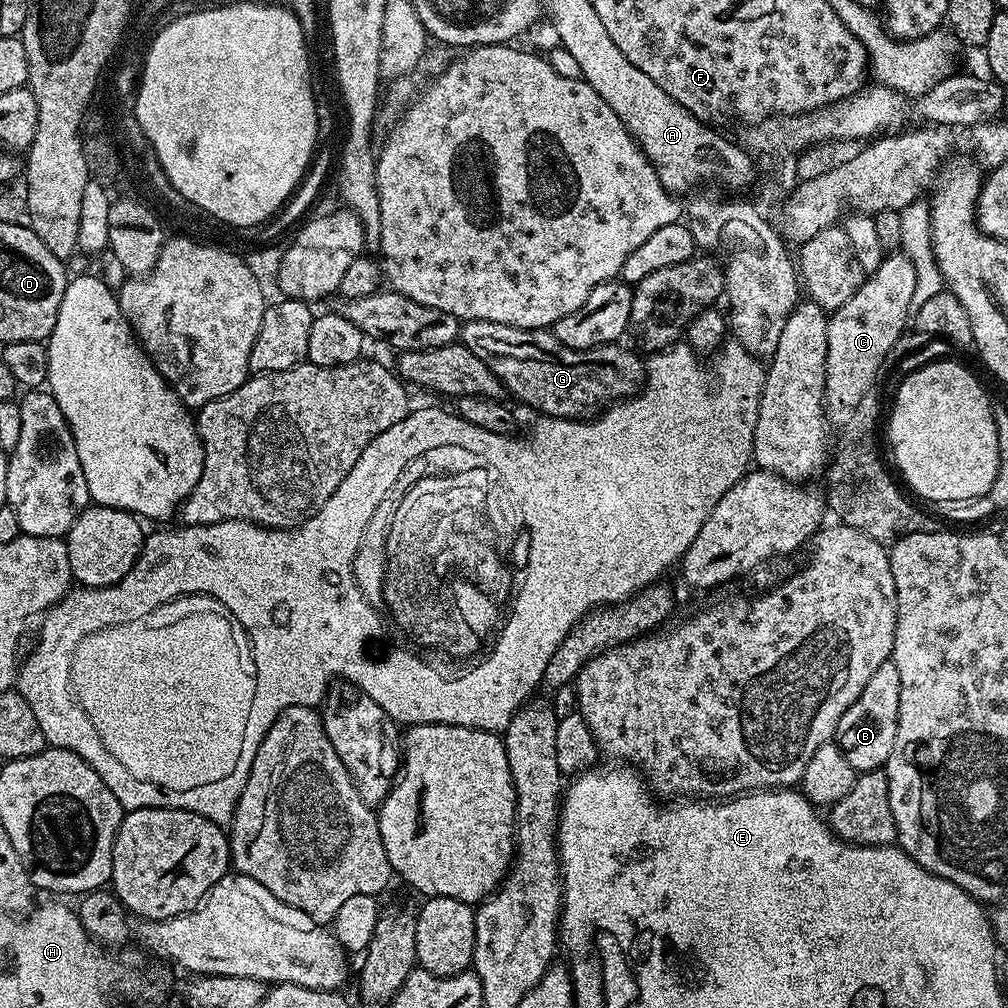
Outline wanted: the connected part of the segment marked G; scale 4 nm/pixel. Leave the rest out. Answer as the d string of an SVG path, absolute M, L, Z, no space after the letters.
M469 320L460 329L459 343L478 354L503 382L507 395L517 396L524 404L537 408L545 417L560 416L564 420L595 417L609 406L639 393L646 379L646 364L639 351L623 348L623 343L603 344L590 350L574 350L562 346L551 331L538 328L511 328L505 324L491 324L485 320Z

